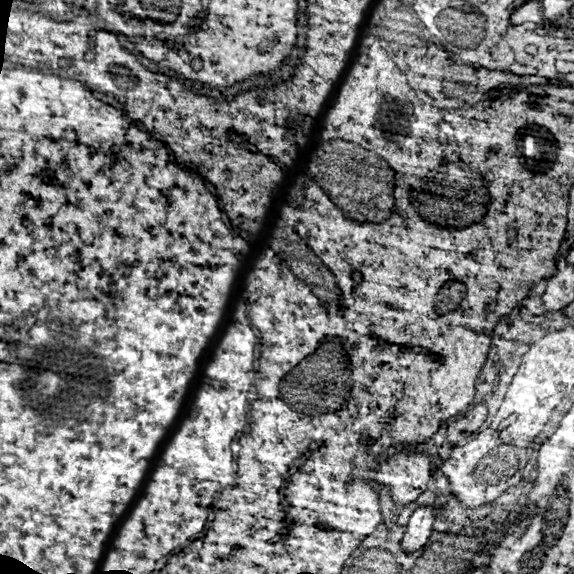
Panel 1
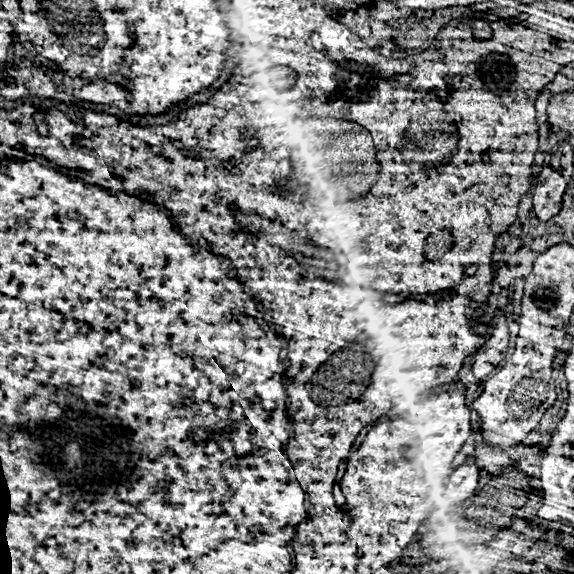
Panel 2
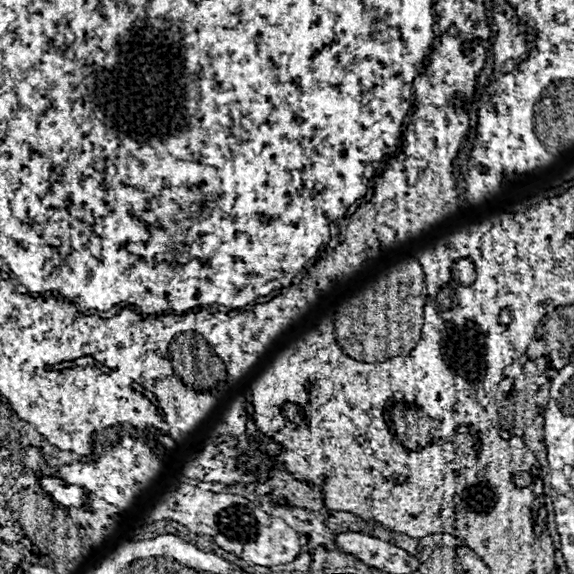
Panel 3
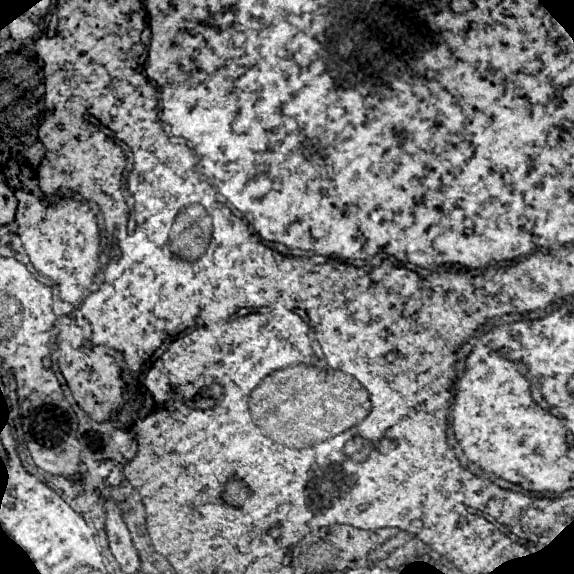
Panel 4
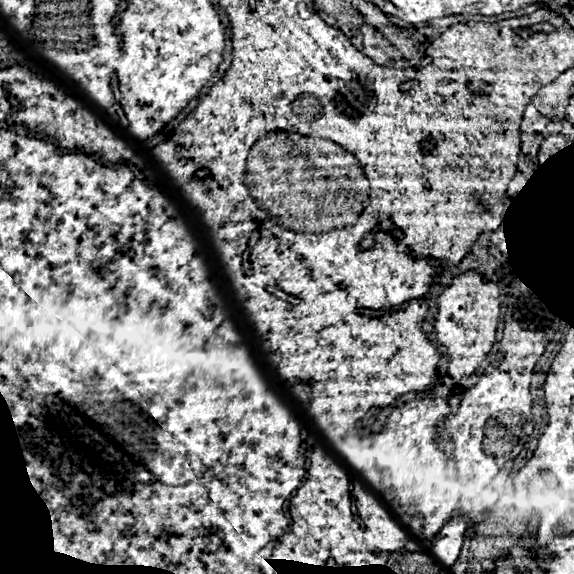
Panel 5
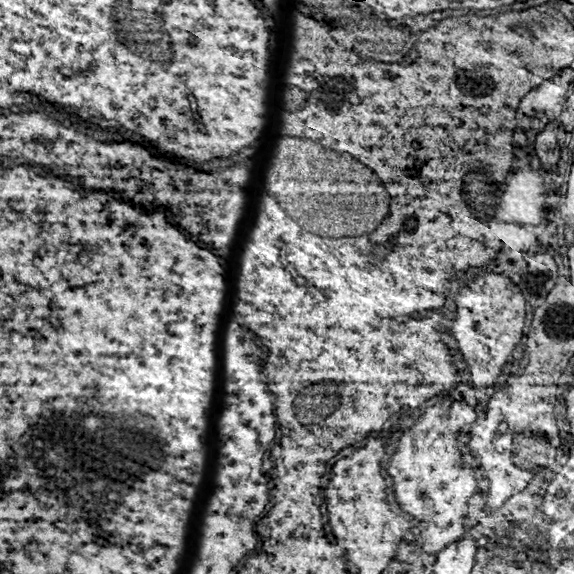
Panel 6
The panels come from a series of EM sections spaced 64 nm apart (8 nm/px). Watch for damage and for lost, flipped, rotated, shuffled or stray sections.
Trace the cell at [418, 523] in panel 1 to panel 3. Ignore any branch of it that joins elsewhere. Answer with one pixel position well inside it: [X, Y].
[66, 495]

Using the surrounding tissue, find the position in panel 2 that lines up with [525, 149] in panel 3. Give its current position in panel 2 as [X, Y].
[109, 62]

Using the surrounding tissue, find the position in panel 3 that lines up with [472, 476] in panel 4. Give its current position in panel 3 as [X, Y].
[532, 216]

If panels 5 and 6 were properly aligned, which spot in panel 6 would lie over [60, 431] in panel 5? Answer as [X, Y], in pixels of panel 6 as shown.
[61, 440]

